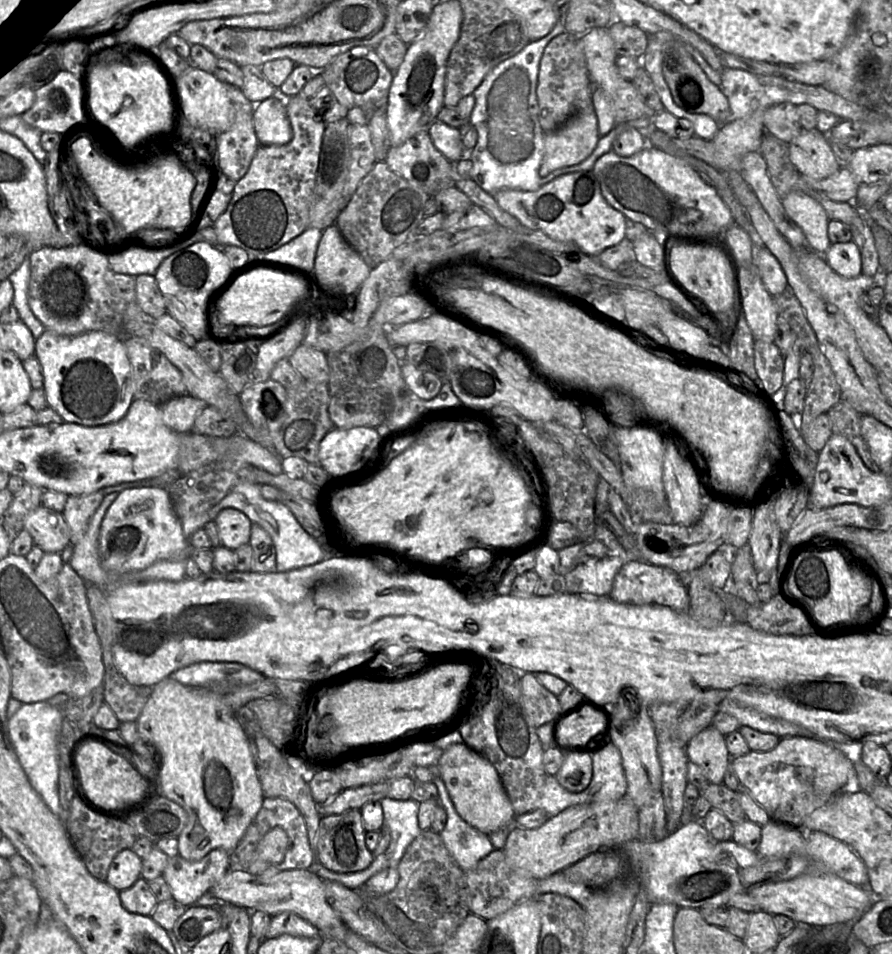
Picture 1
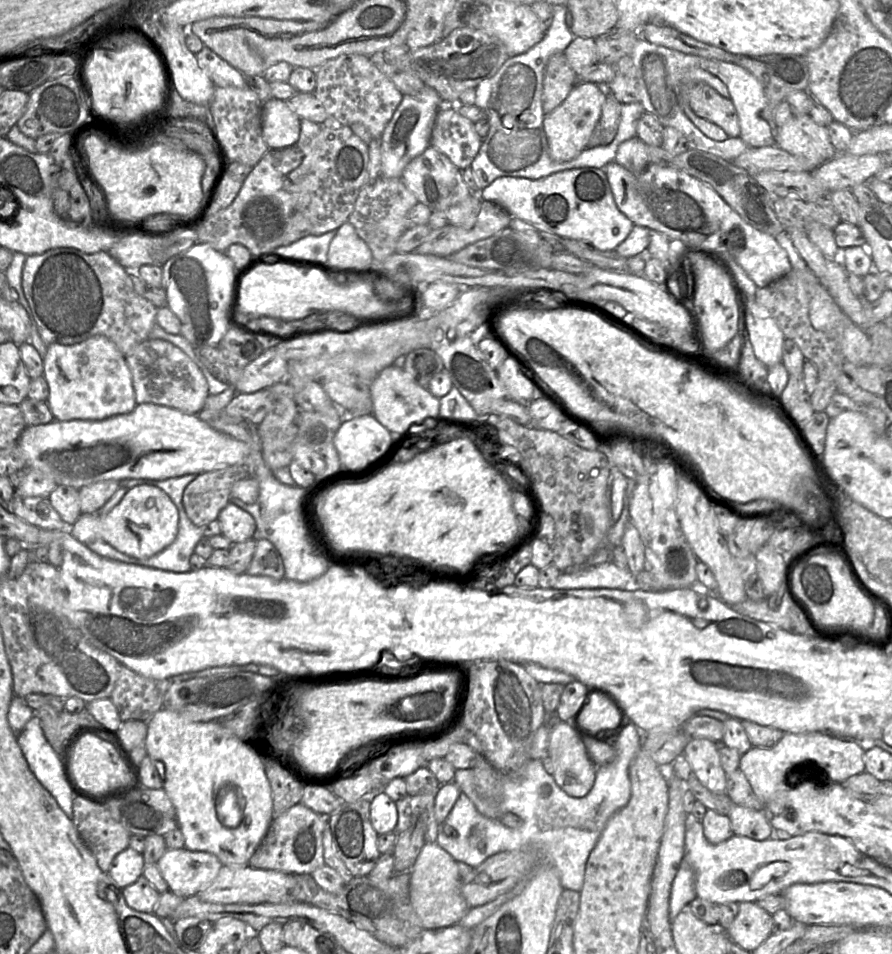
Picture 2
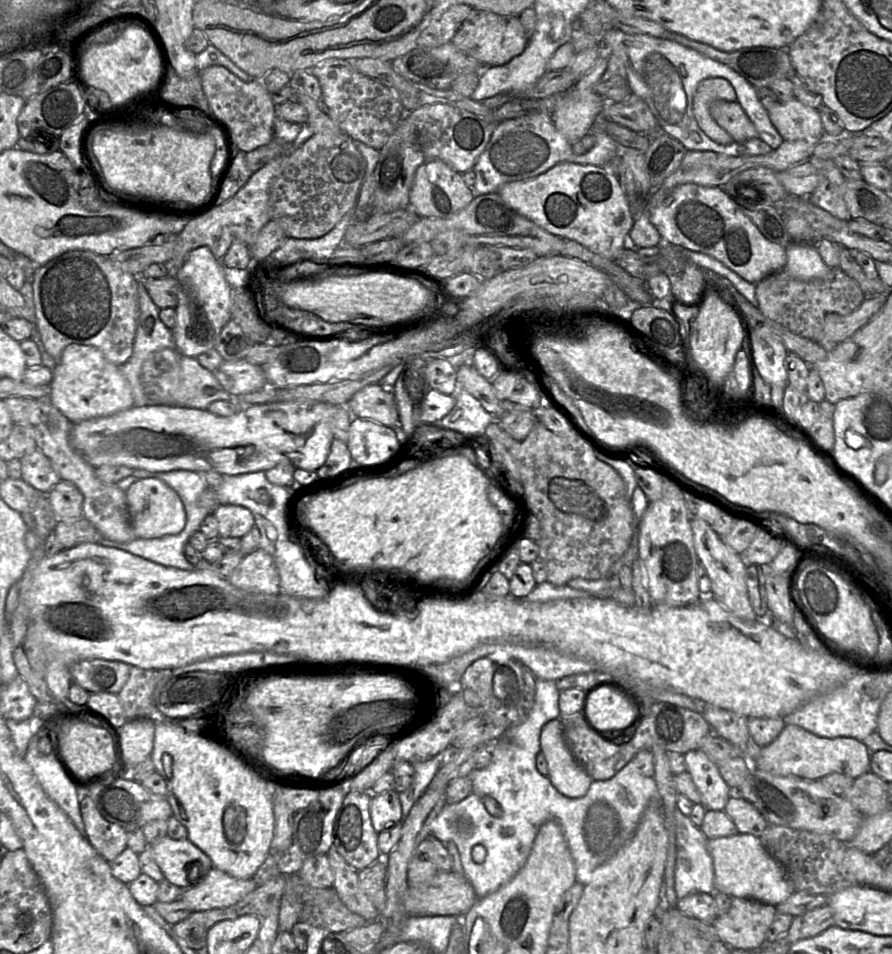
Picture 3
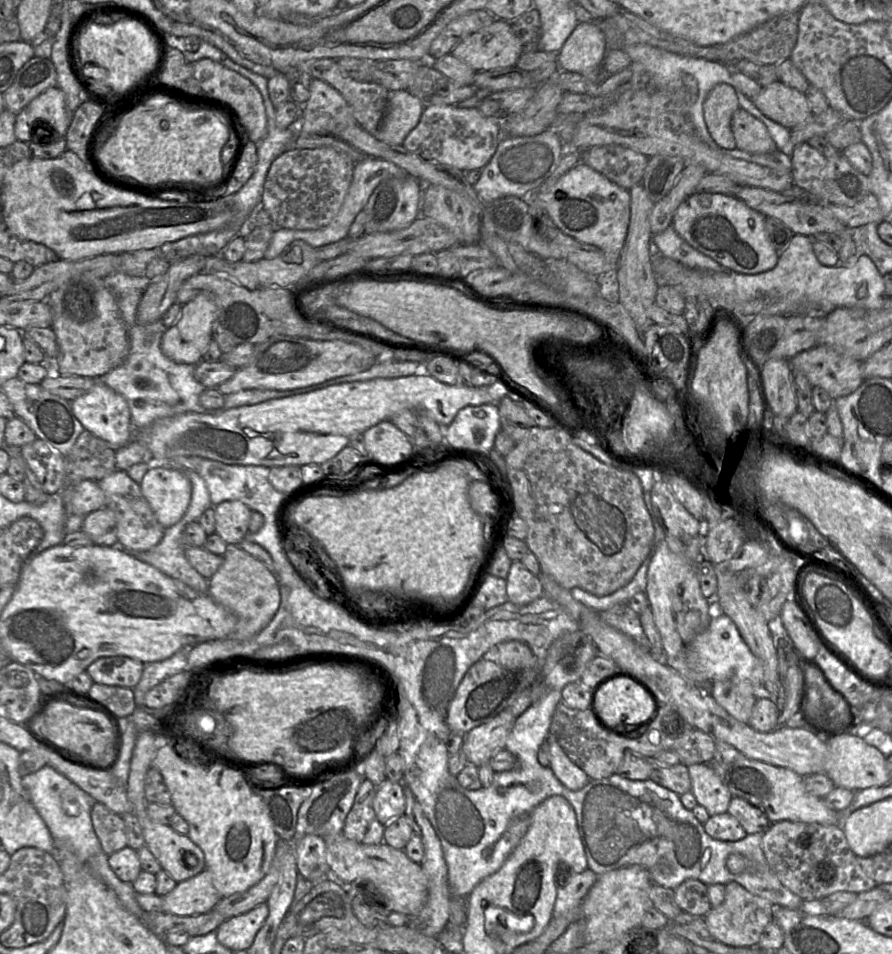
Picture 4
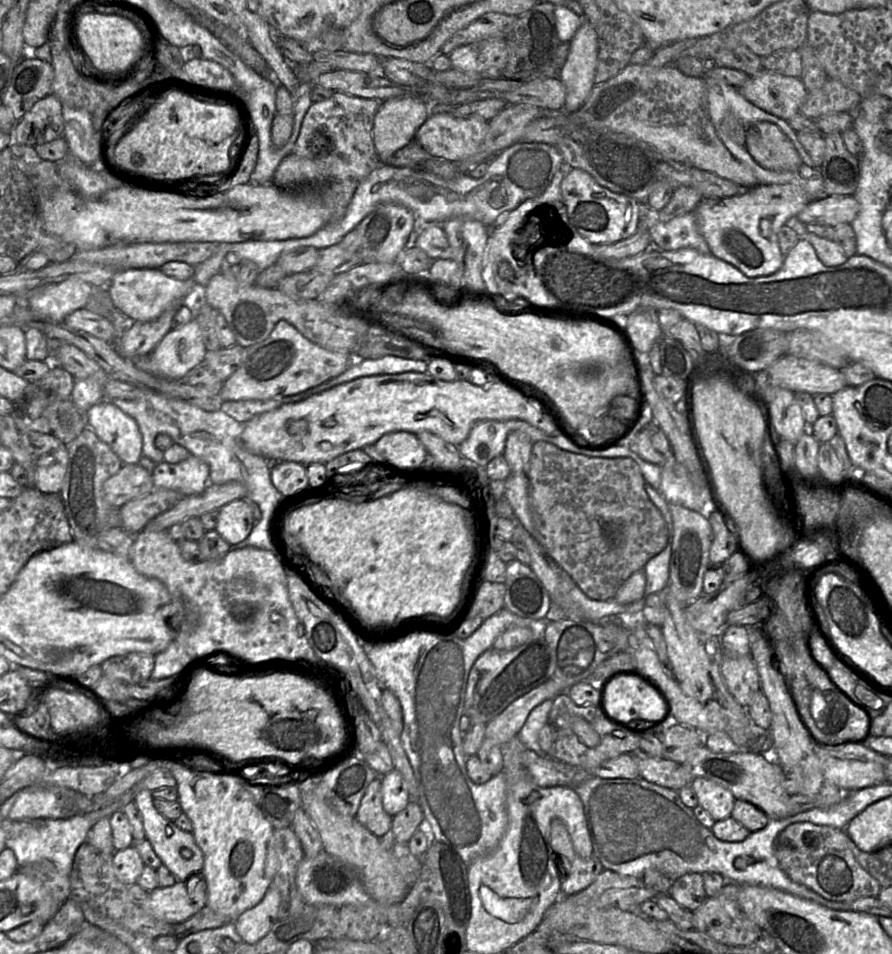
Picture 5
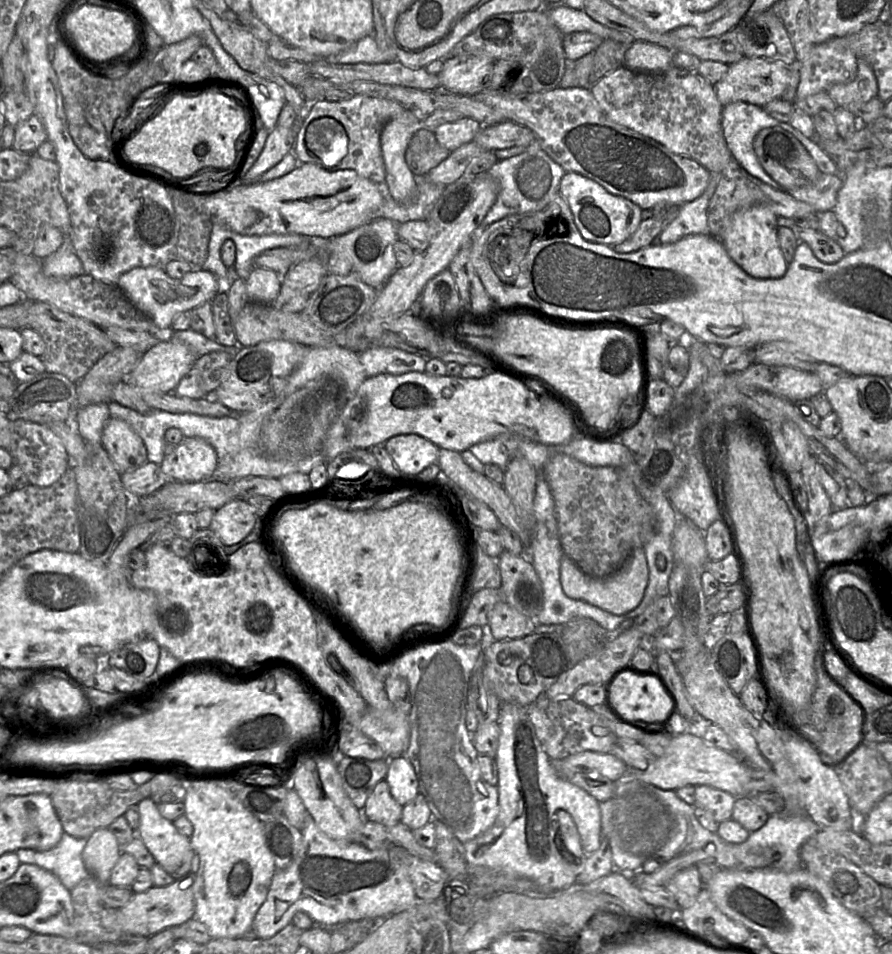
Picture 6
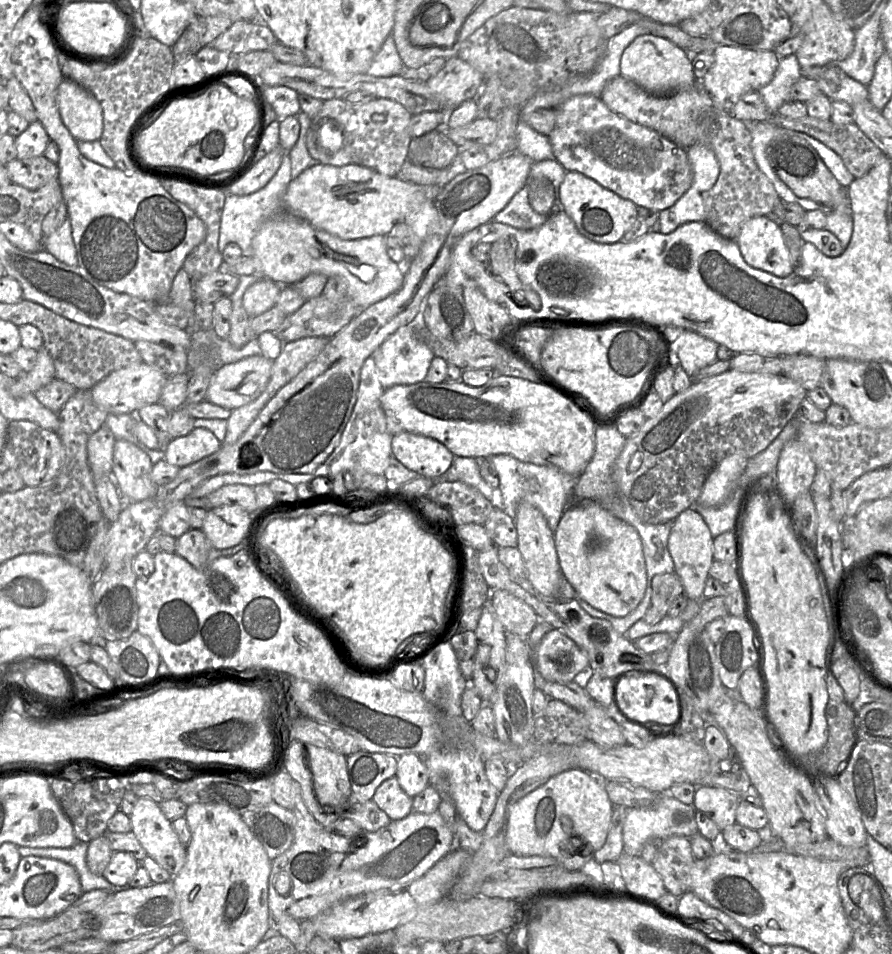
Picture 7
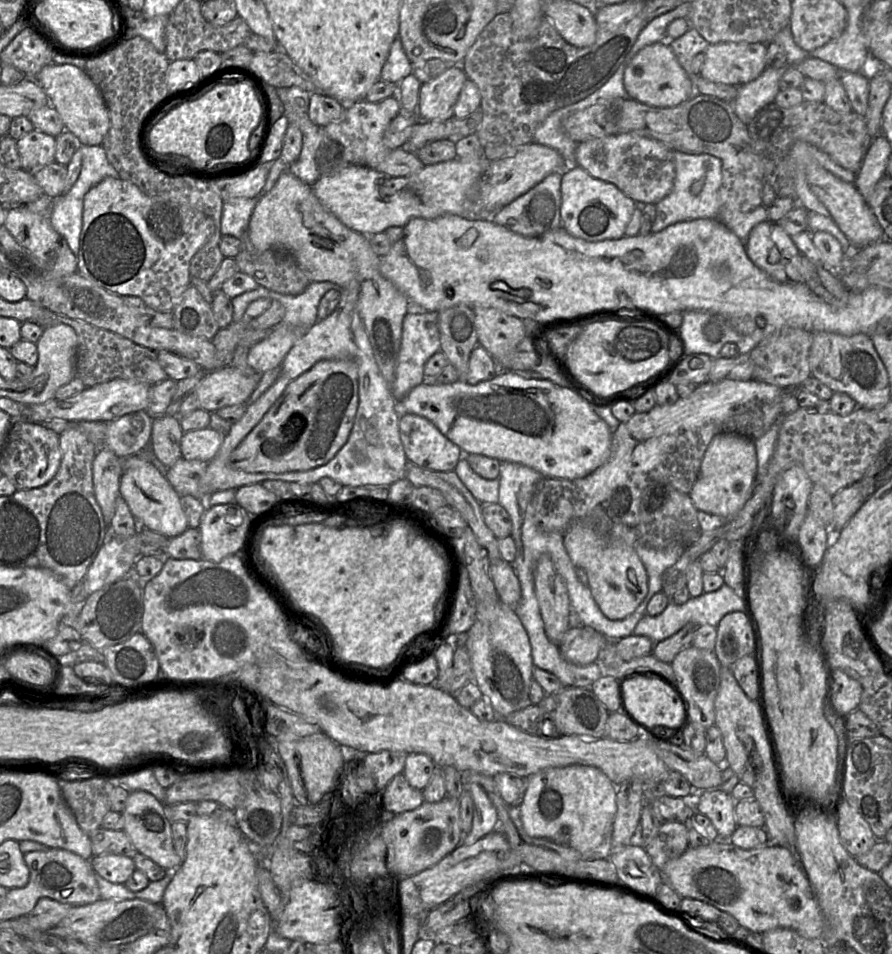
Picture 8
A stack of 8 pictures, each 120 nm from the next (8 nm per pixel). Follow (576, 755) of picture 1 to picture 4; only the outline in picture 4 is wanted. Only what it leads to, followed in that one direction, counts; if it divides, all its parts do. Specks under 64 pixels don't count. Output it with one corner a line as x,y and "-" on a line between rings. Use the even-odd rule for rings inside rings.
549,732
546,738
549,744
550,764
556,778
569,790
582,789
590,781
587,774
574,764
565,754
556,738

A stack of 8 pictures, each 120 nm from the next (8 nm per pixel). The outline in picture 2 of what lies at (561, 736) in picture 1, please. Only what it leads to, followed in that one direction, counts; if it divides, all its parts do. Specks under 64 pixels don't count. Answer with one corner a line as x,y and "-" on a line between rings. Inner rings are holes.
594,692
578,716
578,723
584,729
583,735
590,735
603,741
605,731
614,730
620,725
621,711
618,705
606,694

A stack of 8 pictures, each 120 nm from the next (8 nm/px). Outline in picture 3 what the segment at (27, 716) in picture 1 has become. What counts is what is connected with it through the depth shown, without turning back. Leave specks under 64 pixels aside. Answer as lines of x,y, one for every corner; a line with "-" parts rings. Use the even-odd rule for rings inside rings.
39,733
34,735
30,741
24,756
25,761
30,765
35,773
40,785
46,794
57,803
57,805
68,815
78,831
85,835
85,826
81,817
79,802
81,801
82,792
78,784
65,772
54,756
50,753
43,755
38,750

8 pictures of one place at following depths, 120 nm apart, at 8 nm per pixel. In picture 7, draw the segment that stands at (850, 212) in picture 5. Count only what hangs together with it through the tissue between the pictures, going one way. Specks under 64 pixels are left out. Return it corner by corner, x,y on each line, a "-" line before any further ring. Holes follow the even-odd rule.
714,106
702,111
695,124
696,134
695,142
689,146
684,146
679,142
670,139
678,146
688,149
699,143
708,144
714,151
720,164
720,174
717,182
711,190
703,192
704,209
706,212
706,223
708,226
720,236
736,240
742,226
751,218
758,216
770,215
781,199
773,185
773,183
765,176
765,174
757,166
751,148
751,133
747,128
747,124
739,119
731,116
724,108

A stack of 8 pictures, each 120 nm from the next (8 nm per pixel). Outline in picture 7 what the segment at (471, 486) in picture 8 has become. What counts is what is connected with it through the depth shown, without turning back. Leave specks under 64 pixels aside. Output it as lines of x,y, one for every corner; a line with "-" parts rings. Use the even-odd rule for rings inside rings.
454,456
451,467
439,480
459,480
478,489
487,499
496,498
496,490
482,478
477,461
472,457

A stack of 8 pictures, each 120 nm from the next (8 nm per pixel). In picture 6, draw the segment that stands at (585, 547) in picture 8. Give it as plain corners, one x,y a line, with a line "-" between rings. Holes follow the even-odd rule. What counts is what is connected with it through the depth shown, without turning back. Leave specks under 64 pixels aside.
644,548
635,549
618,571
604,578
585,574
568,556
563,554
560,581
568,597
585,601
614,615
626,614
641,603
648,584
648,566

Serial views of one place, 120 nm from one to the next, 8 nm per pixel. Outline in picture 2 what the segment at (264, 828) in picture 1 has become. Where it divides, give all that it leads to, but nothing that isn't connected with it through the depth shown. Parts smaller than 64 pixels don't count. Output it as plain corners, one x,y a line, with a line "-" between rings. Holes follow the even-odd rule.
297,803
284,813
274,816
265,837
247,865
288,874
311,874
325,863
323,836
327,819
328,816
318,814
302,803

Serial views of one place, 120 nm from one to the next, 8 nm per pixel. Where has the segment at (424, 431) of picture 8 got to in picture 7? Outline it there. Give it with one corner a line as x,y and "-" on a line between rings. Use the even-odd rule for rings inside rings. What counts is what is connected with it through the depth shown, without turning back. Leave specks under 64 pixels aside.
411,432
392,435
392,455
406,468
439,480
451,467
454,455
439,441

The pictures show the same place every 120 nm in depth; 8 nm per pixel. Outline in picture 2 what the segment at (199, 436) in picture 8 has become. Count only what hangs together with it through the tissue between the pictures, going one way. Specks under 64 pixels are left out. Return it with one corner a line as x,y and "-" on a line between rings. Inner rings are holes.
138,485
129,489
106,516
81,514
70,526
71,535
82,543
103,540
127,556
149,558
168,547
176,538
179,512
171,498
160,488

